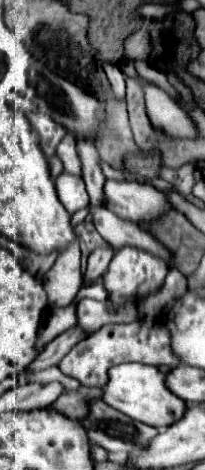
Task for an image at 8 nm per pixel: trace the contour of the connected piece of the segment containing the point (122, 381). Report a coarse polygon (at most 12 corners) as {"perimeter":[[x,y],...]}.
{"perimeter":[[156,366],[108,370],[102,400],[132,420],[168,426],[186,404]]}

